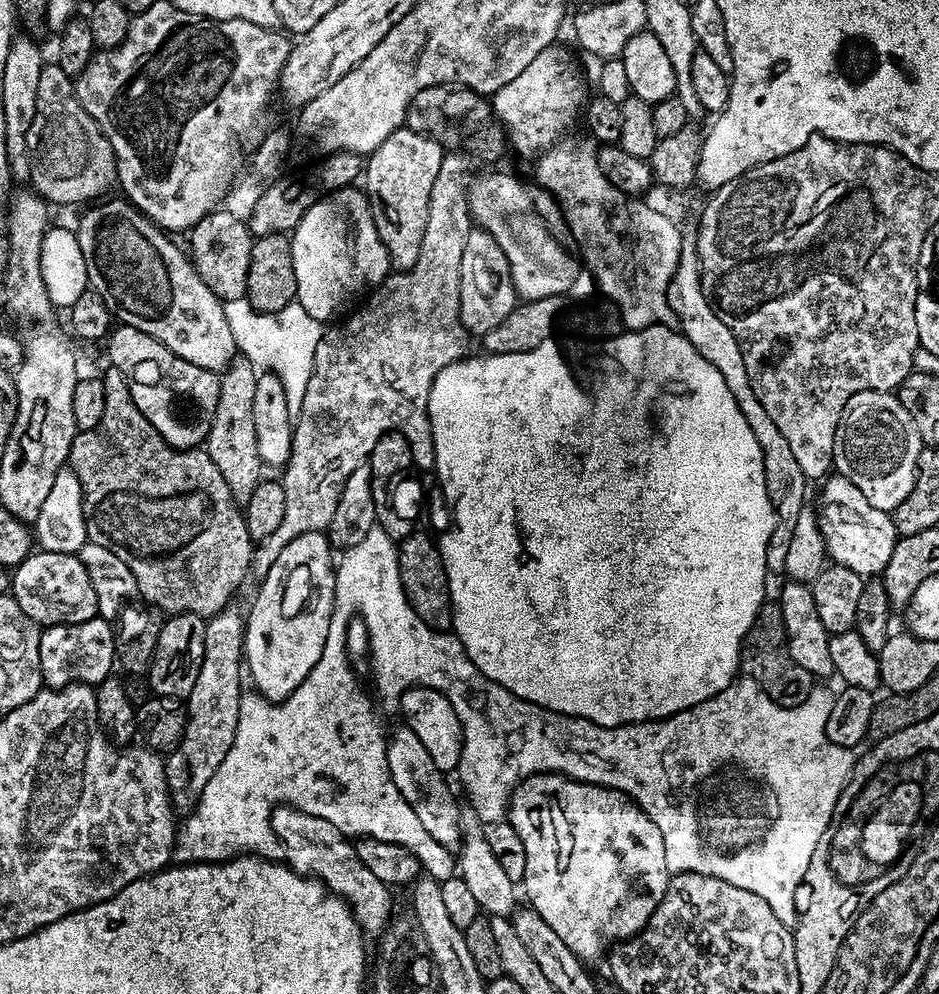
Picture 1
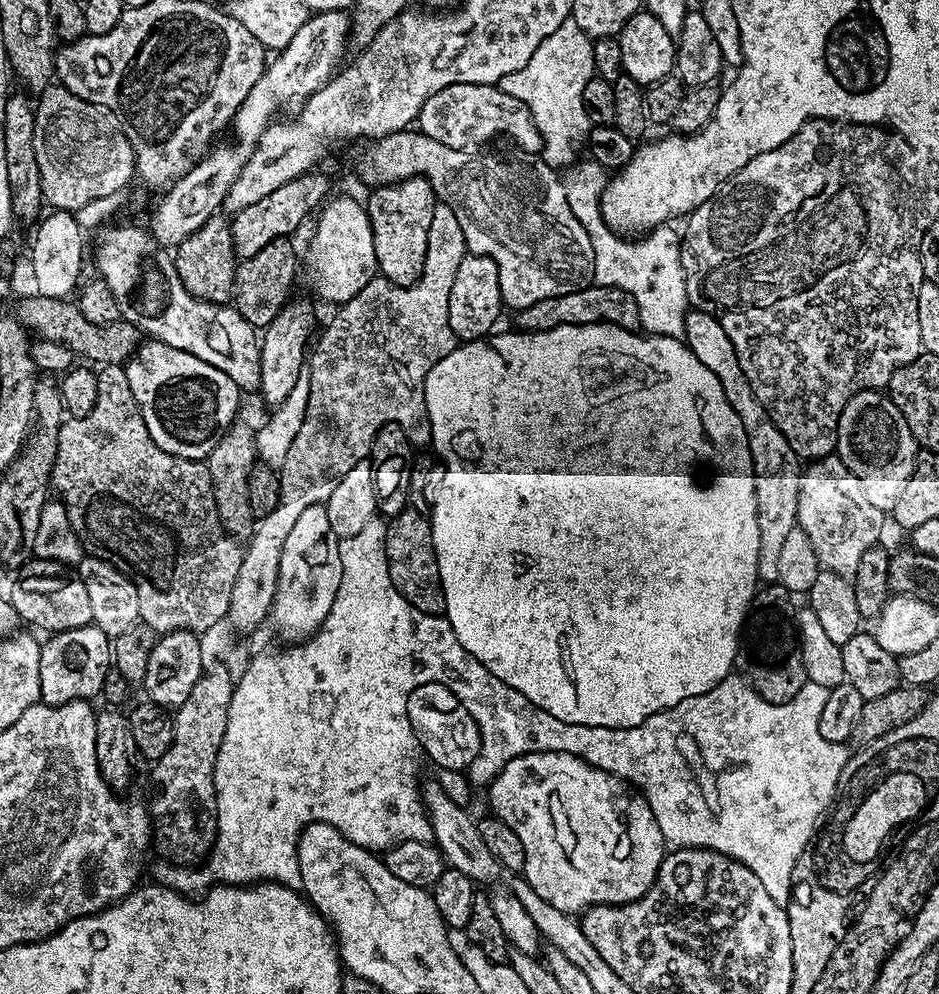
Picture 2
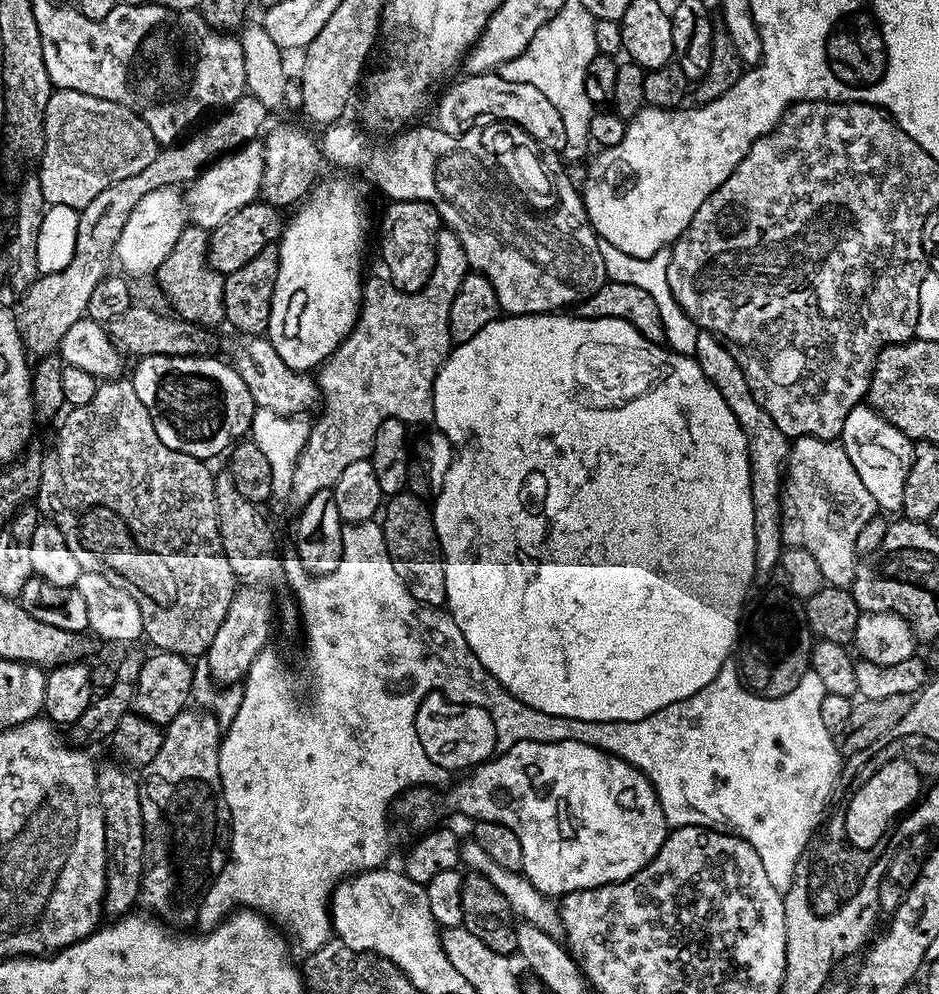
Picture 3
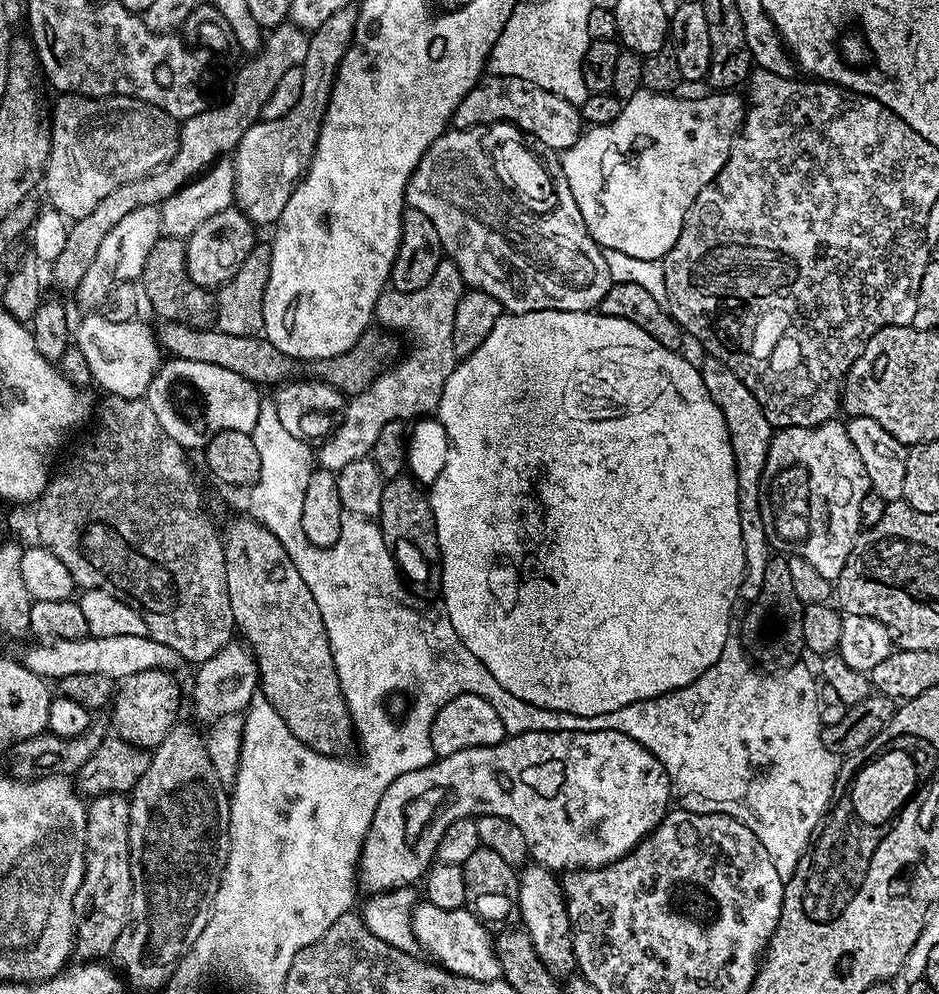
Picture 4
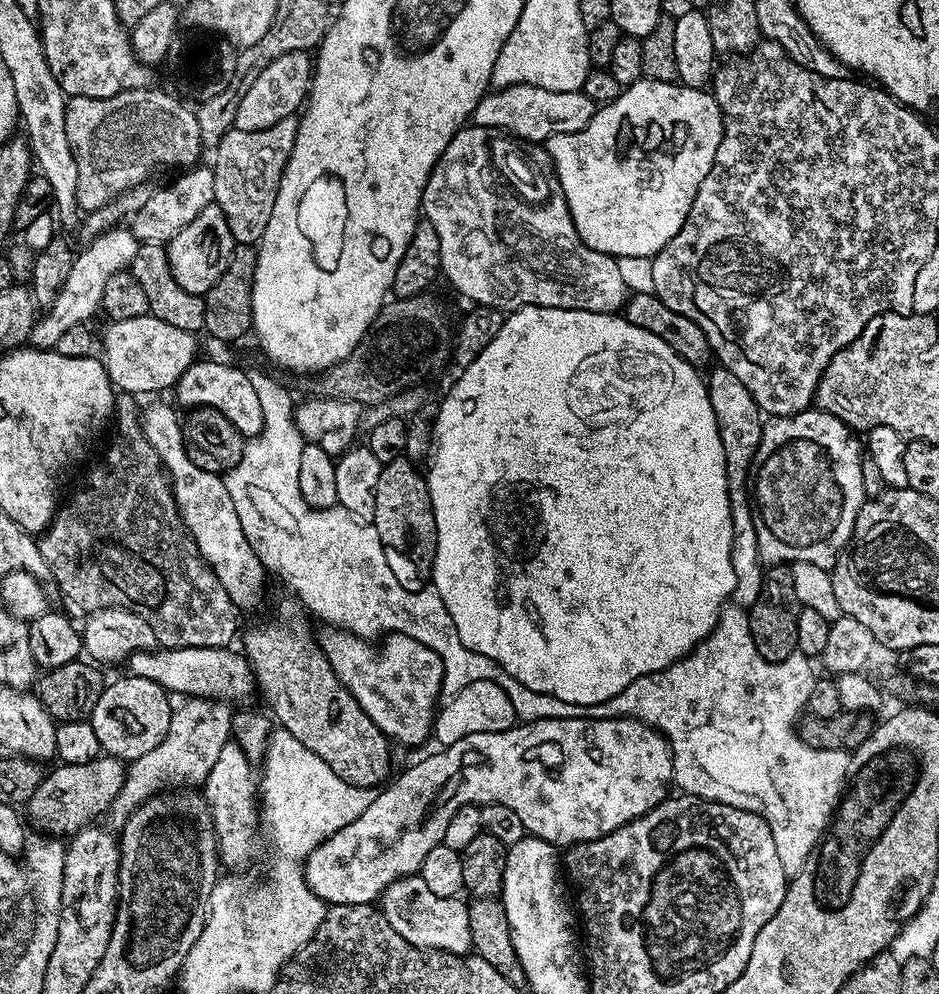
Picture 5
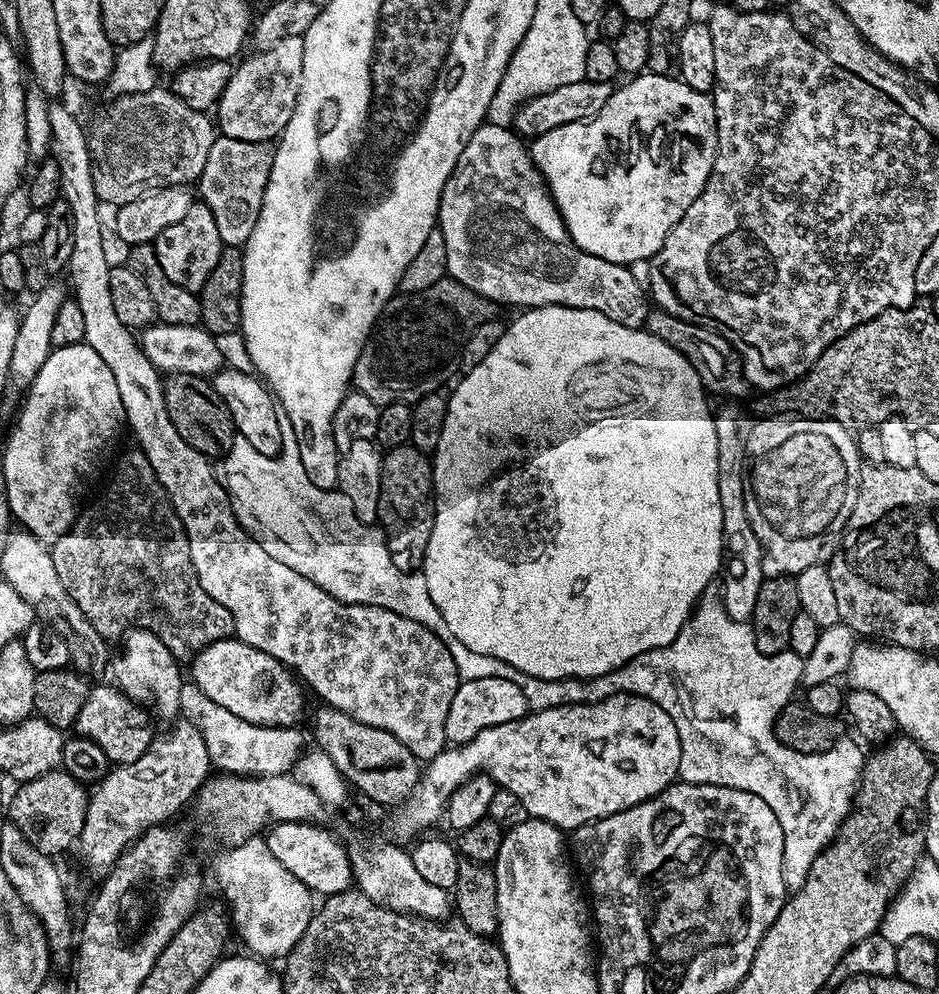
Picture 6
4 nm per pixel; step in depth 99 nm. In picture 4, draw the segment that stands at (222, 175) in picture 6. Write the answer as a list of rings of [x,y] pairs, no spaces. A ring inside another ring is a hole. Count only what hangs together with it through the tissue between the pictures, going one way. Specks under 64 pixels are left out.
[[[352,6],[337,10],[309,35],[306,58],[302,65],[304,85],[301,96],[282,117],[273,120],[261,118],[251,124],[246,134],[242,134],[242,142],[238,142],[234,153],[234,204],[254,225],[275,225],[282,210],[286,210],[286,202],[290,202],[290,194],[294,194],[301,176],[308,171],[308,163],[312,160],[312,152],[316,148],[316,139],[336,81],[336,69],[340,67],[346,50],[352,45],[356,14],[357,9]]]

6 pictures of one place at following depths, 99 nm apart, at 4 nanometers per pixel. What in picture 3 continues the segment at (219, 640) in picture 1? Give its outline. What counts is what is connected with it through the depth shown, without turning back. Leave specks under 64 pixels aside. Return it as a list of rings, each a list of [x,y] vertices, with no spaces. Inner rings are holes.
[[[185,710],[177,714],[173,720],[164,728],[164,741],[162,750],[154,757],[154,762],[150,762],[139,773],[140,801],[142,802],[142,822],[144,823],[144,877],[140,883],[141,905],[145,904],[149,913],[155,914],[165,924],[176,930],[188,930],[193,923],[197,923],[200,915],[200,902],[204,899],[204,891],[212,884],[212,880],[222,870],[226,859],[226,833],[230,828],[228,818],[228,807],[224,801],[224,791],[220,781],[220,771],[218,770],[218,754],[220,753],[220,742],[222,739],[222,727],[209,711]]]

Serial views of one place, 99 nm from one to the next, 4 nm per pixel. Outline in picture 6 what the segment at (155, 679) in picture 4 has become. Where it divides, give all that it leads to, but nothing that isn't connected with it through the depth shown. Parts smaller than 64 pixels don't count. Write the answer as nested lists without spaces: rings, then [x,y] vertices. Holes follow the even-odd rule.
[[[100,684],[97,688],[96,685],[89,687],[88,697],[82,710],[78,710],[74,728],[79,735],[90,738],[90,742],[98,742],[98,746],[102,746],[106,758],[113,765],[129,764],[142,758],[142,754],[146,754],[151,746],[154,739],[153,717],[145,705],[131,700],[118,687],[109,684]]]

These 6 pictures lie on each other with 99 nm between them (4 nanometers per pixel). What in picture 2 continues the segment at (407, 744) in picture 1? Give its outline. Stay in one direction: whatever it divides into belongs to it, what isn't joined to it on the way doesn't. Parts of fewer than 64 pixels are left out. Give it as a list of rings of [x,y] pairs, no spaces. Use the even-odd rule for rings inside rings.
[[[425,783],[422,788],[422,800],[426,805],[428,820],[432,823],[432,839],[444,856],[447,867],[462,870],[462,874],[466,874],[474,882],[480,883],[481,880],[484,884],[494,883],[496,875],[501,875],[502,869],[494,854],[490,854],[486,842],[482,842],[479,823],[475,819],[472,821],[467,810],[456,804],[454,797],[447,796],[440,784]]]

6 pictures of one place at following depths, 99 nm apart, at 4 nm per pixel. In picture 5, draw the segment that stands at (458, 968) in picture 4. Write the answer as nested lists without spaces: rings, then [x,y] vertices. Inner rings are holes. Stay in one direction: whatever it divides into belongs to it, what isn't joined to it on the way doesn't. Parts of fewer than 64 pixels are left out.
[[[417,874],[394,881],[380,897],[378,907],[386,922],[390,922],[390,926],[394,926],[394,930],[414,947],[462,956],[473,951],[470,920],[467,917],[468,904],[462,901],[455,896],[438,898],[438,894],[433,894]]]

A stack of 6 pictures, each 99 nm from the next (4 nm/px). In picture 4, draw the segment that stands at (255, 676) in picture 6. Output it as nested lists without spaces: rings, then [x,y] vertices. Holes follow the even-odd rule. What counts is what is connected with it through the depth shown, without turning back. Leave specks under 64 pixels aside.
[[[89,634],[77,640],[36,642],[33,648],[25,650],[22,663],[48,682],[58,682],[70,674],[106,674],[106,678],[114,682],[123,682],[134,674],[142,674],[142,670],[176,670],[182,661],[170,646],[149,635],[118,634],[114,638],[106,638]]]

